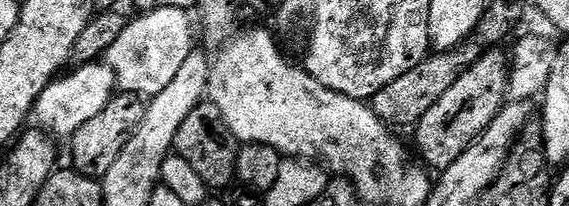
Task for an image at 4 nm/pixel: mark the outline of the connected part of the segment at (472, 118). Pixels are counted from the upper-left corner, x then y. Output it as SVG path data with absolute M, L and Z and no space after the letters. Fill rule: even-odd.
M502 50L484 51L482 56L471 64L471 68L439 98L435 104L414 124L415 143L419 146L419 155L428 168L442 169L453 165L465 149L478 139L479 134L497 117L502 109L505 96L508 94L509 59L502 55ZM431 166L431 167L430 167Z

